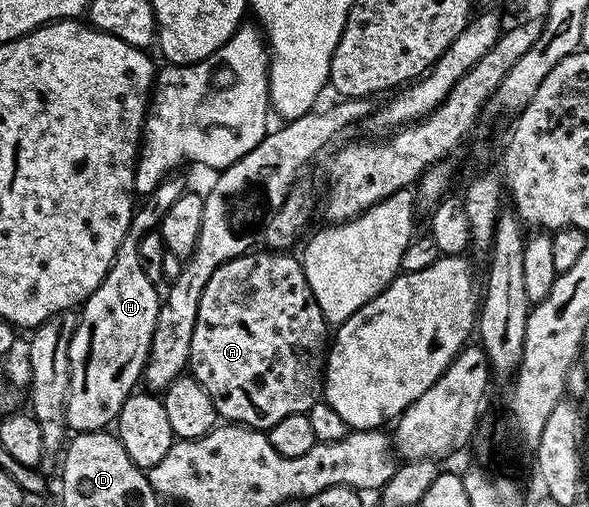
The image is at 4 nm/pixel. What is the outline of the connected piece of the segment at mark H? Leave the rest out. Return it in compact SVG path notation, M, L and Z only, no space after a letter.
M179 174L166 175L159 182L154 193L146 201L140 202L143 203L140 207L138 204L134 208L129 229L117 249L115 260L111 262L106 277L101 281L98 289L87 298L87 302L82 304L81 310L78 312L79 324L75 327L73 341L69 345L71 376L65 405L67 426L72 432L102 431L110 428L118 420L125 401L138 388L135 386L138 385L139 378L143 375L143 366L145 368L148 366L153 329L157 325L157 313L161 302L161 291L157 284L149 281L149 277L145 277L145 269L141 269L139 242L141 237L145 237L149 232L158 228L169 205L173 205L173 201L177 201L177 197L181 197L183 192L188 190L189 183L187 183L186 177Z

